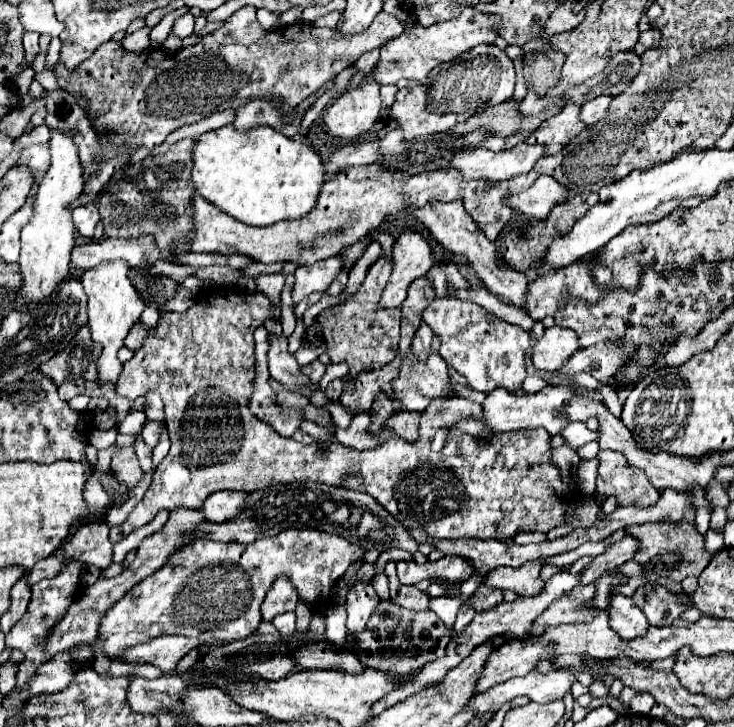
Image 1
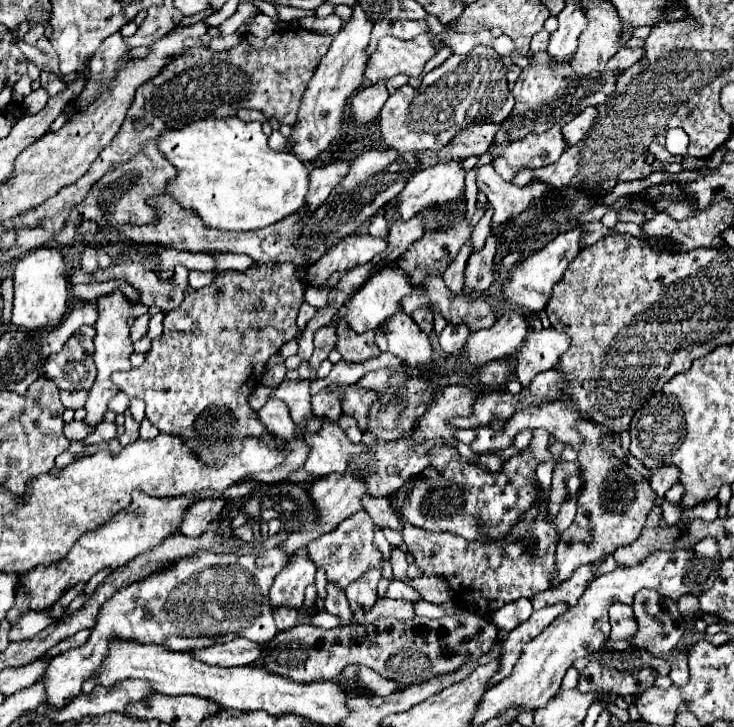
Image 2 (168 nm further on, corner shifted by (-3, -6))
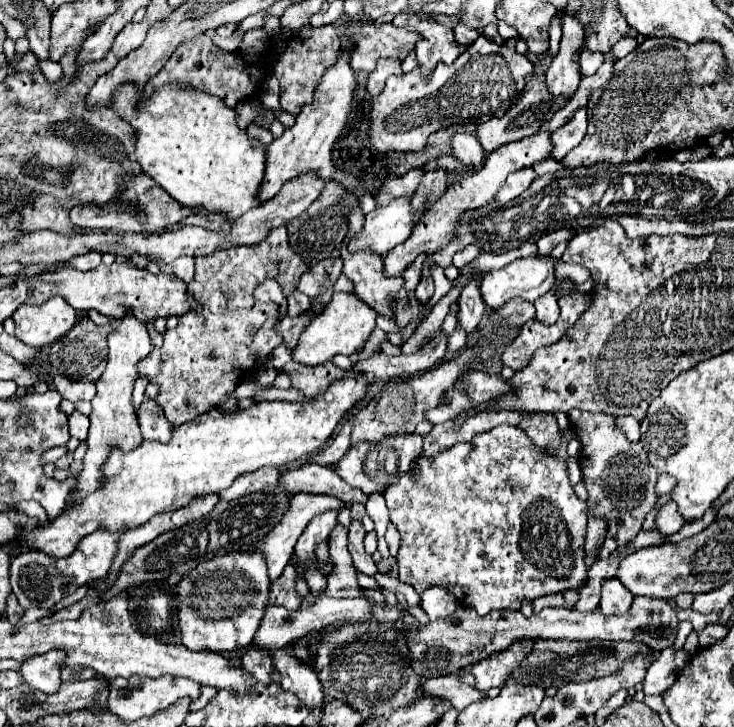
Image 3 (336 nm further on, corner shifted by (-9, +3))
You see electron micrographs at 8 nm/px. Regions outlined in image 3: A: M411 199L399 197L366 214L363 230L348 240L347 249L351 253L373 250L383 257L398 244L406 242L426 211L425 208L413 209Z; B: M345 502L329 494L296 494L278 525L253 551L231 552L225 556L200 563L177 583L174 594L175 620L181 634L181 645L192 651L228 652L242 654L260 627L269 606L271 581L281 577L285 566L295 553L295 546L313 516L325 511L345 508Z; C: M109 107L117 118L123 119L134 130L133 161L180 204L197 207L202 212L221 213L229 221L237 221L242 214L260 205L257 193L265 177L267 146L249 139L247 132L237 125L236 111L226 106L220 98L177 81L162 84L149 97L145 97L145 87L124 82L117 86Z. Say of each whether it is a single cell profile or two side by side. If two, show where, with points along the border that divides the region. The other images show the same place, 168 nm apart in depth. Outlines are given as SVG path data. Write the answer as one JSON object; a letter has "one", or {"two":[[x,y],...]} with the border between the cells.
{"A":"one","B":{"two":[[254,550],[264,559],[270,581]]},"C":"one"}

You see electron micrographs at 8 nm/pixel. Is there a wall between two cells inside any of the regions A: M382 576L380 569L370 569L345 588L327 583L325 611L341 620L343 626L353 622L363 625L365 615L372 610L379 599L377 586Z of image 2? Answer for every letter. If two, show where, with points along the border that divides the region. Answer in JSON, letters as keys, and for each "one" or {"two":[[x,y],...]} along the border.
{"A":{"two":[[343,588],[349,605],[353,621]]}}

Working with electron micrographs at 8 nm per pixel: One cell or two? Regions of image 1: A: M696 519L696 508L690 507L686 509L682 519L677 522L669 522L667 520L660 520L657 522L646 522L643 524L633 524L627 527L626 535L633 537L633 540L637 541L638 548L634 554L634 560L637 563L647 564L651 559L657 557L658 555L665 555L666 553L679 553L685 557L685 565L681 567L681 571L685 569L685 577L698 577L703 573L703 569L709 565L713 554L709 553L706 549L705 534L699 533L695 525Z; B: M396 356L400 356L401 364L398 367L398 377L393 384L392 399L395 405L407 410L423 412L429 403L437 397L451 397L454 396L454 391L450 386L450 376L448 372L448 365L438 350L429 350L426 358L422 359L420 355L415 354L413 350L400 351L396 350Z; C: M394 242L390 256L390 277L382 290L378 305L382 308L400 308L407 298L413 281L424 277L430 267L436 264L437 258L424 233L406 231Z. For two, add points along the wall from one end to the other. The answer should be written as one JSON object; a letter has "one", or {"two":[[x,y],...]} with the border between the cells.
{"A":"one","B":"one","C":"one"}

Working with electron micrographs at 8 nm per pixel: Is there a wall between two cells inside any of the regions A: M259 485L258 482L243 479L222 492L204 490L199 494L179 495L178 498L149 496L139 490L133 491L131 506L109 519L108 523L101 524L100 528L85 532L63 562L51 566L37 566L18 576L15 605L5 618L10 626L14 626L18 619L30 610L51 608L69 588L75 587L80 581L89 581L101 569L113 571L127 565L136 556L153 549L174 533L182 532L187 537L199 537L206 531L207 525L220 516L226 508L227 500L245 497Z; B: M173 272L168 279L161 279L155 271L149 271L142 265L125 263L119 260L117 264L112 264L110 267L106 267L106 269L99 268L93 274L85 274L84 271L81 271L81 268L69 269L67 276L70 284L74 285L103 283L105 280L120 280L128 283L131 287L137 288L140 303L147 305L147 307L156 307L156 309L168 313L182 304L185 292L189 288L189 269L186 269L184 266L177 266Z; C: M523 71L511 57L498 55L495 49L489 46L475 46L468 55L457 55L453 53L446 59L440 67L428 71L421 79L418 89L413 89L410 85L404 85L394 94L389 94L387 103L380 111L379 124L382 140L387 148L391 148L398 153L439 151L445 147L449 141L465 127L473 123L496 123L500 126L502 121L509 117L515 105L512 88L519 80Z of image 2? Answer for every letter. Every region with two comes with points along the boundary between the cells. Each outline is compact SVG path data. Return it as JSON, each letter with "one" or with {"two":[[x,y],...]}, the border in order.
{"A":{"two":[[227,499],[223,497],[200,497],[184,513],[183,519],[178,526],[179,531]]},"B":"one","C":"one"}

